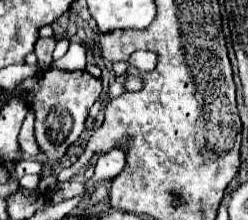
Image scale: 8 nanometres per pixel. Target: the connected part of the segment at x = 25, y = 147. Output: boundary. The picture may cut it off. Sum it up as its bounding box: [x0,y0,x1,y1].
[18,111,42,157]

